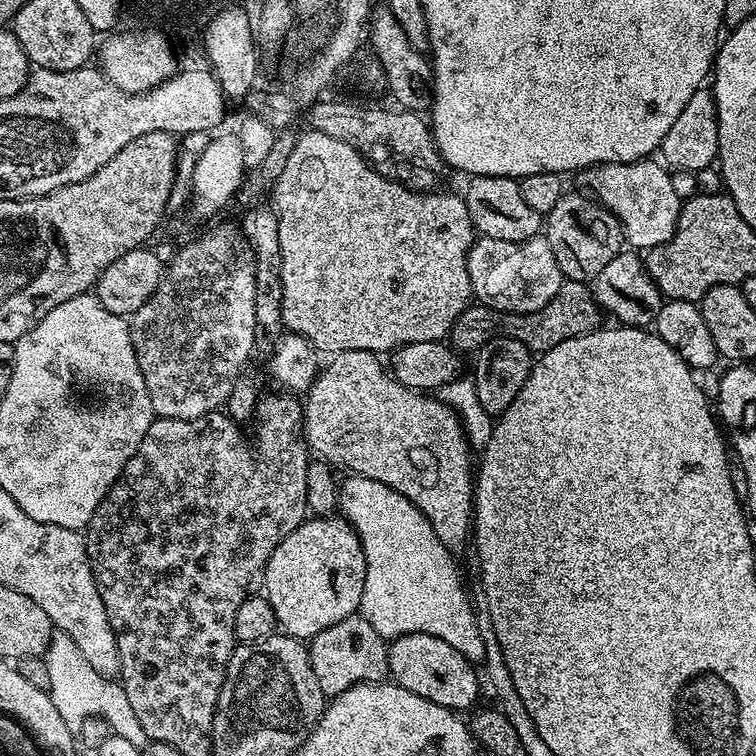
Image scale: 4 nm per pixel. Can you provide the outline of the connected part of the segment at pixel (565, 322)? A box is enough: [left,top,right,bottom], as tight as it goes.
[450,280,602,354]

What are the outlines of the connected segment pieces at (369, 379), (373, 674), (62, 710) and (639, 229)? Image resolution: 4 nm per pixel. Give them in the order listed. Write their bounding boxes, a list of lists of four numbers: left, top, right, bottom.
[[302,350,474,554],[307,615,389,698],[42,631,149,749],[578,158,682,249]]

